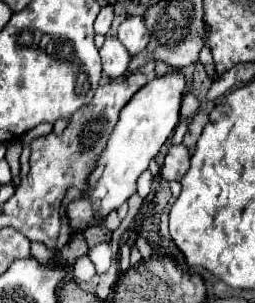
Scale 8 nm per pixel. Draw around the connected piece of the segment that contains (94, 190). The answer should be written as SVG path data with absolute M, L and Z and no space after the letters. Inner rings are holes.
M175 70L171 74L153 78L127 102L127 106L121 110L119 122L109 138L109 144L97 162L95 172L89 176L89 194L85 192L85 196L91 204L91 216L85 216L85 200L67 206L67 216L71 218L75 230L79 226L85 226L93 216L105 218L111 210L119 208L131 194L135 194L139 174L149 168L149 162L159 154L161 146L173 134L179 122L179 108L185 90L187 80L179 70Z

